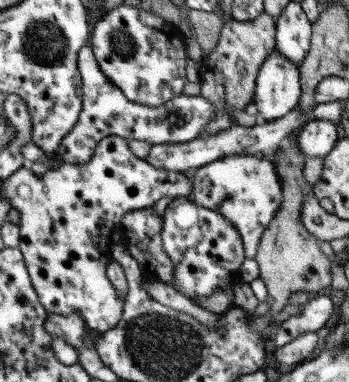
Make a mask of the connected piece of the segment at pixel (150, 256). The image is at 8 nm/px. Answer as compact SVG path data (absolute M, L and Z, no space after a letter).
M154 204L145 208L127 211L122 216L119 230L125 240L121 243L125 250L139 263L142 277L147 280L160 281L165 285L173 283L173 262L163 250L161 242L161 229L163 229L163 217L160 217L155 210Z

